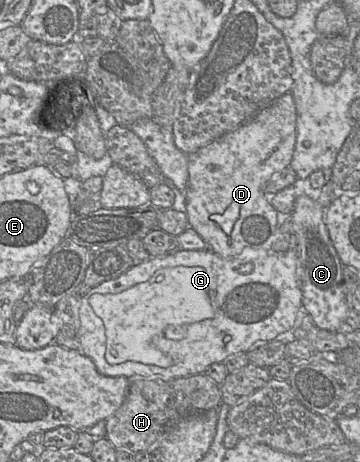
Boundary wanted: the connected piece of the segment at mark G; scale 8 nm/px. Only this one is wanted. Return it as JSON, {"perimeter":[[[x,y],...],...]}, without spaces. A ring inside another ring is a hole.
{"perimeter":[[[294,248],[282,253],[255,251],[244,249],[240,254],[224,258],[210,249],[205,250],[180,250],[164,257],[149,257],[143,263],[133,265],[119,277],[100,283],[91,288],[83,296],[79,309],[79,339],[80,351],[89,357],[95,364],[98,372],[104,376],[124,376],[132,379],[162,379],[185,377],[205,373],[207,368],[217,362],[224,362],[229,356],[245,352],[259,343],[274,339],[283,339],[285,332],[291,332],[296,325],[297,315],[302,308],[302,292],[297,275],[297,254]]]}

